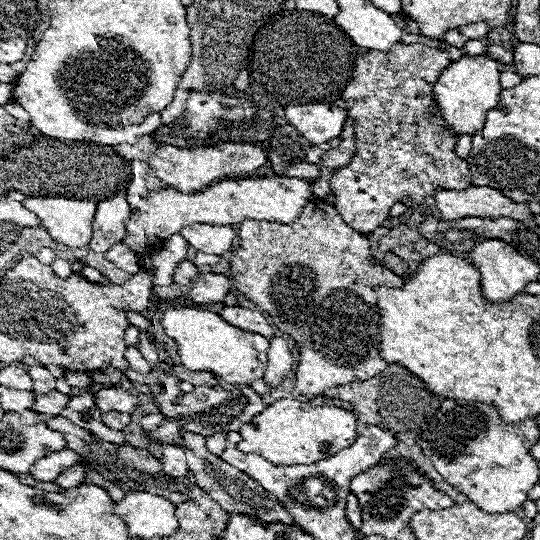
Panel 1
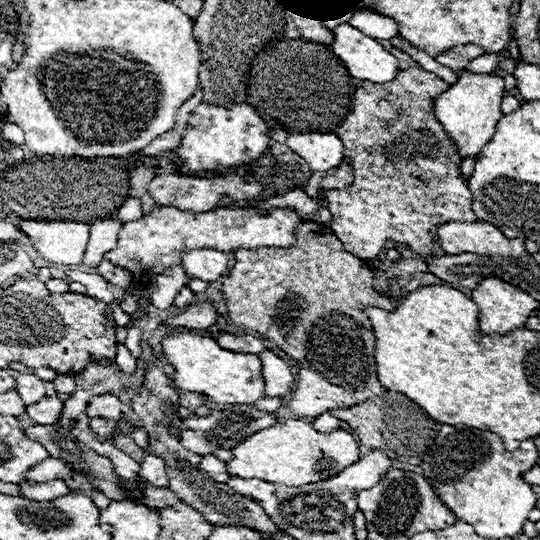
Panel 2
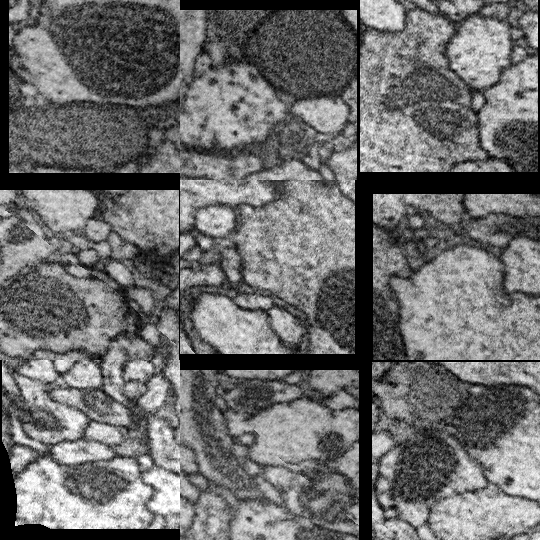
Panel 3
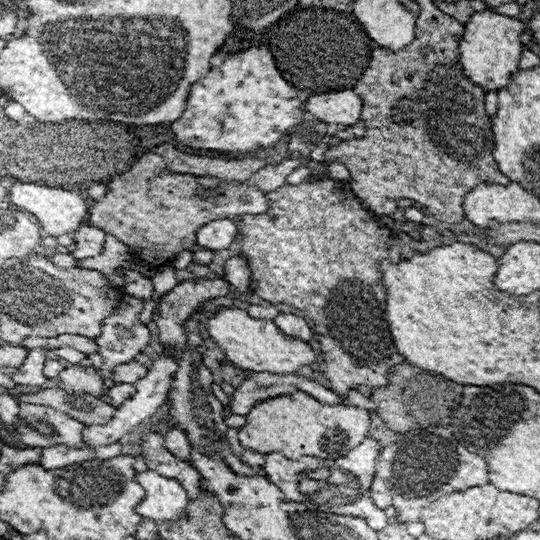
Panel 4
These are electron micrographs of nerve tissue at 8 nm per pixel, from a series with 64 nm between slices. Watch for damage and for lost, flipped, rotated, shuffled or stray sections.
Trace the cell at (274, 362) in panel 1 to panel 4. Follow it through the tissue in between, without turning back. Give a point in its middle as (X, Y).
(292, 326)

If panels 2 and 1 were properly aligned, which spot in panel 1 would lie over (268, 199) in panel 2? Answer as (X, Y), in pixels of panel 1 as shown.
(267, 174)

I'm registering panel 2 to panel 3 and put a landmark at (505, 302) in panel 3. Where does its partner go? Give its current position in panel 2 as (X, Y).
(477, 340)

